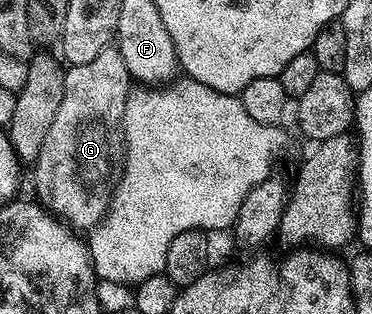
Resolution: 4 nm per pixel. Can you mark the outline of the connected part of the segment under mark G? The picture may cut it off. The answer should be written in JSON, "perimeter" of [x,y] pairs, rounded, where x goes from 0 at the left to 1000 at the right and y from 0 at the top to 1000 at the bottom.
{"perimeter":[[[312,143],[282,146],[277,166],[255,178],[255,191],[185,210],[175,226],[169,322],[159,331],[159,357],[148,357],[148,385],[126,417],[83,541],[108,653],[167,704],[183,707],[210,739],[247,736],[290,666],[293,634],[320,567],[320,532],[331,516],[331,392],[349,296],[352,252],[341,204],[331,204],[331,178],[315,162]]]}

